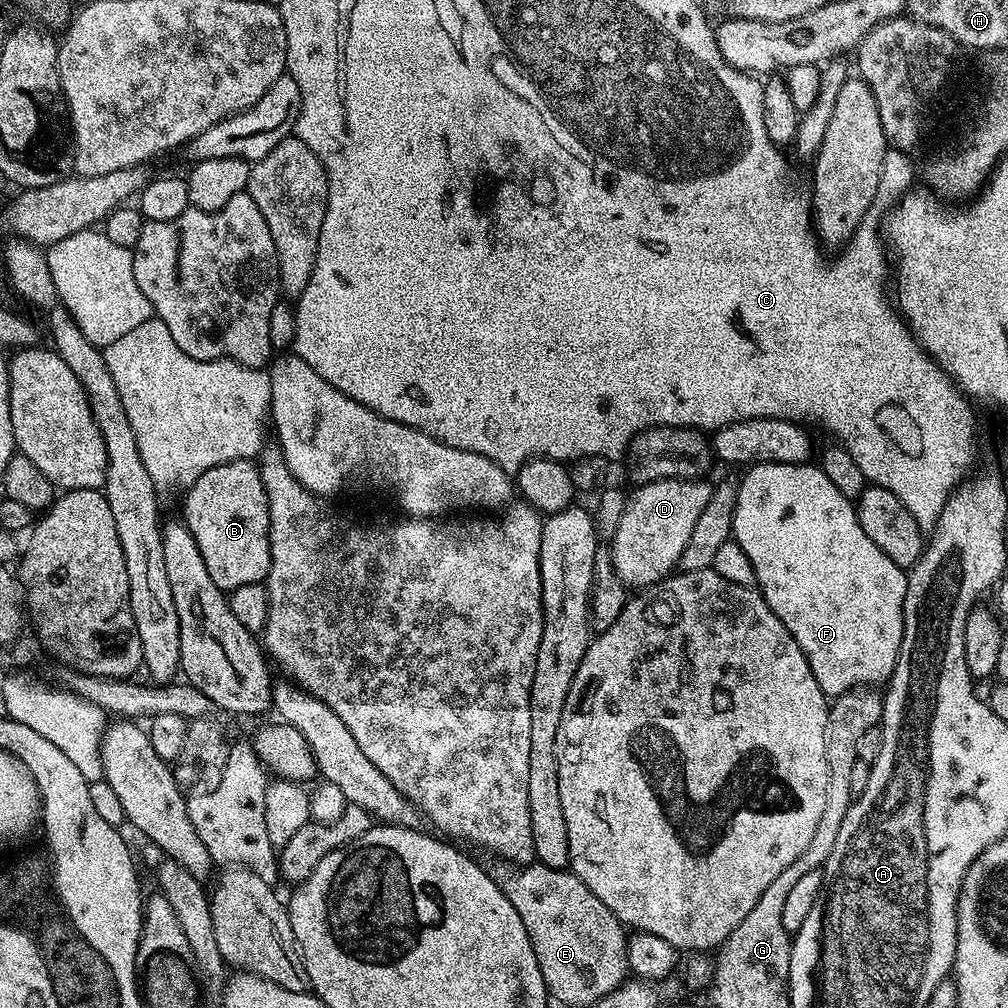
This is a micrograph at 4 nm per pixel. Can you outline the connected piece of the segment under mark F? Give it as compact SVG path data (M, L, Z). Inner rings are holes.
M809 462L806 464L754 464L747 469L744 481L739 482L736 489L736 505L734 506L733 526L731 539L736 541L738 546L750 558L750 566L754 566L758 591L764 601L778 614L782 626L790 630L794 642L806 654L810 662L810 670L814 678L818 678L818 686L822 686L825 696L835 698L843 692L849 692L851 688L863 688L865 686L884 686L892 679L892 671L898 658L898 650L902 646L902 630L904 629L904 603L906 602L906 586L908 585L908 572L899 568L870 538L866 538L866 530L856 517L856 506L853 501L842 496L841 491L834 486L834 483L823 472L820 466Z

